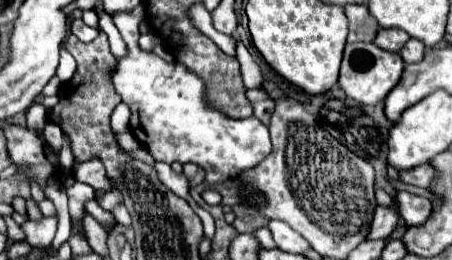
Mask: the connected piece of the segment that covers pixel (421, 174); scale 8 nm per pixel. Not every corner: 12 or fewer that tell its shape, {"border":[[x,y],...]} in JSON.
{"border":[[428,163],[398,171],[408,185],[428,187],[434,169]]}

